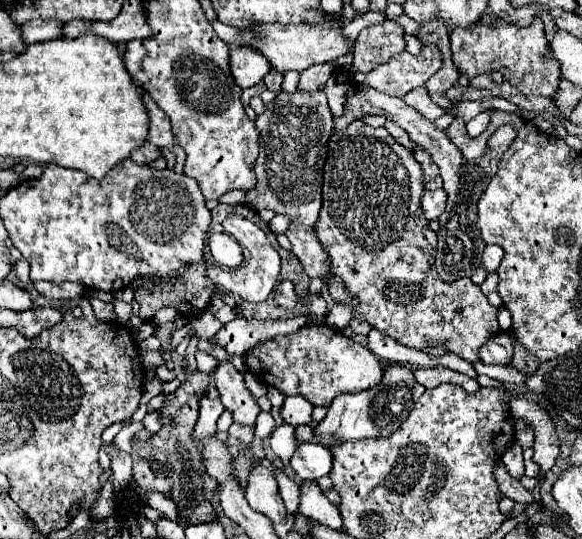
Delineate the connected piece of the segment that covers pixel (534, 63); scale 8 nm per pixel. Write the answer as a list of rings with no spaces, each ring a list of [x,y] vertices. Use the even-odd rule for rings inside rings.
[[[494,18],[494,20],[496,20],[494,28],[478,22],[472,28],[454,28],[450,32],[452,60],[456,70],[468,80],[484,72],[502,72],[504,80],[516,86],[522,94],[552,98],[558,88],[560,68],[556,60],[546,56],[548,40],[544,36],[542,20],[534,18],[534,22],[528,28],[516,28],[512,24],[506,24],[502,18]]]

